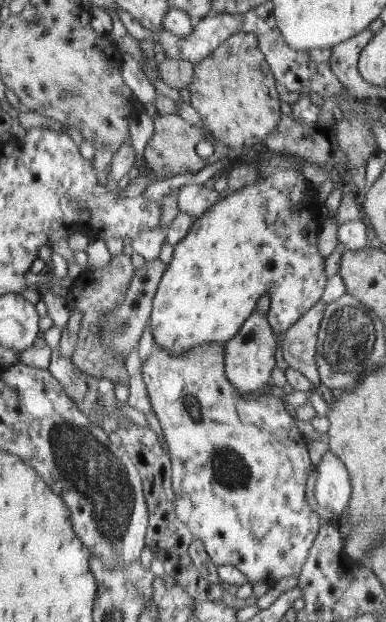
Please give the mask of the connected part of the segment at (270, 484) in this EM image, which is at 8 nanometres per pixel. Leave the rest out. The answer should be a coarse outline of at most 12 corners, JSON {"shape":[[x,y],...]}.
{"shape":[[225,346],[141,375],[175,515],[251,584],[300,575],[321,518],[282,401]]}

